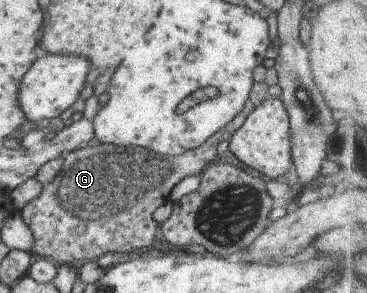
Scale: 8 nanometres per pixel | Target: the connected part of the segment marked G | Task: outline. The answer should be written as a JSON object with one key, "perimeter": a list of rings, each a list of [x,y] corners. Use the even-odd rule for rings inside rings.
{"perimeter":[[[255,82],[250,89],[241,112],[237,112],[225,126],[221,126],[218,132],[211,134],[202,146],[183,152],[181,155],[159,156],[151,150],[143,148],[123,148],[121,146],[110,147],[109,144],[90,142],[79,150],[69,152],[63,156],[60,172],[47,184],[43,185],[39,195],[25,204],[20,211],[20,218],[31,232],[33,238],[33,254],[39,258],[51,260],[56,265],[70,262],[81,262],[81,260],[97,260],[106,252],[131,253],[140,250],[142,247],[153,245],[156,230],[158,228],[154,211],[165,202],[170,196],[170,190],[183,180],[186,176],[201,175],[208,164],[216,161],[217,144],[227,140],[237,131],[237,128],[245,121],[245,118],[256,106],[265,100],[269,95],[268,86],[265,82]]]}

